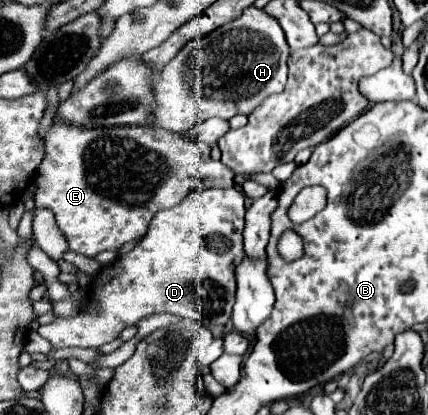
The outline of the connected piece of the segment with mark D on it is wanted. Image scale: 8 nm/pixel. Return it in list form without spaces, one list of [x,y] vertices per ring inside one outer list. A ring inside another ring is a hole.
[[[203,189],[191,191],[179,205],[157,213],[149,225],[147,235],[135,245],[133,251],[119,257],[115,263],[103,267],[87,297],[97,303],[95,313],[79,311],[71,317],[57,317],[49,325],[41,325],[37,333],[45,337],[53,351],[65,347],[85,347],[99,349],[119,337],[125,327],[137,325],[141,319],[155,313],[173,313],[187,319],[207,321],[207,327],[225,325],[231,319],[231,309],[235,303],[235,275],[233,267],[243,259],[243,217],[245,217],[245,195],[237,189]]]

